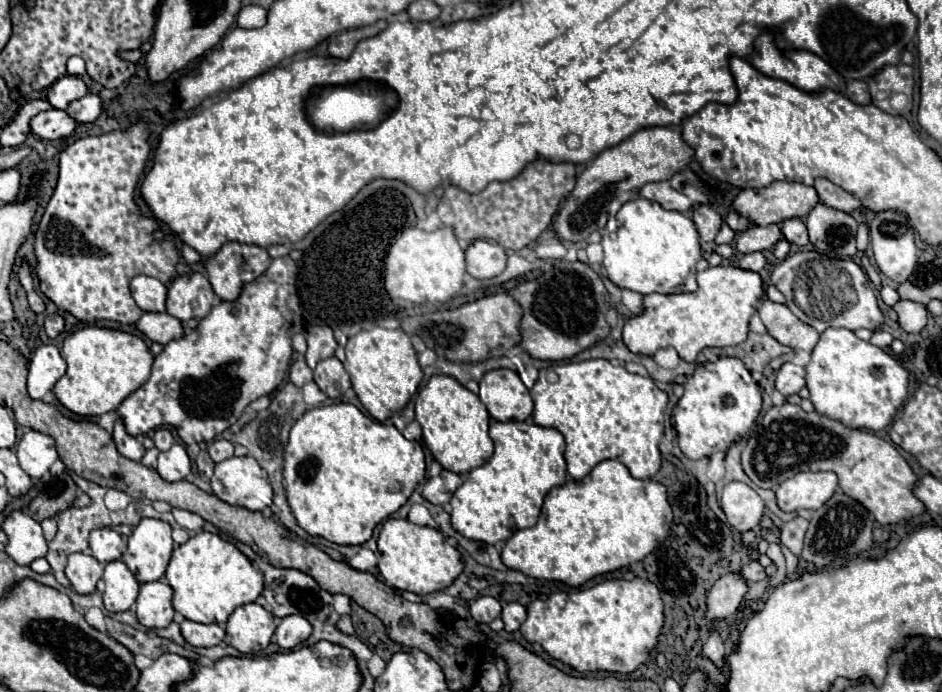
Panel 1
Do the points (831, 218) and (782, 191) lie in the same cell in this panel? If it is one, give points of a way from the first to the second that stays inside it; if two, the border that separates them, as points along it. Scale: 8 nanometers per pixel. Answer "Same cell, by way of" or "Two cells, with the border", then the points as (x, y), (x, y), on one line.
Two cells, with the border (804, 219), (806, 215), (809, 215), (811, 213), (811, 210), (813, 210), (813, 208), (815, 208), (815, 206), (818, 203), (820, 203)

